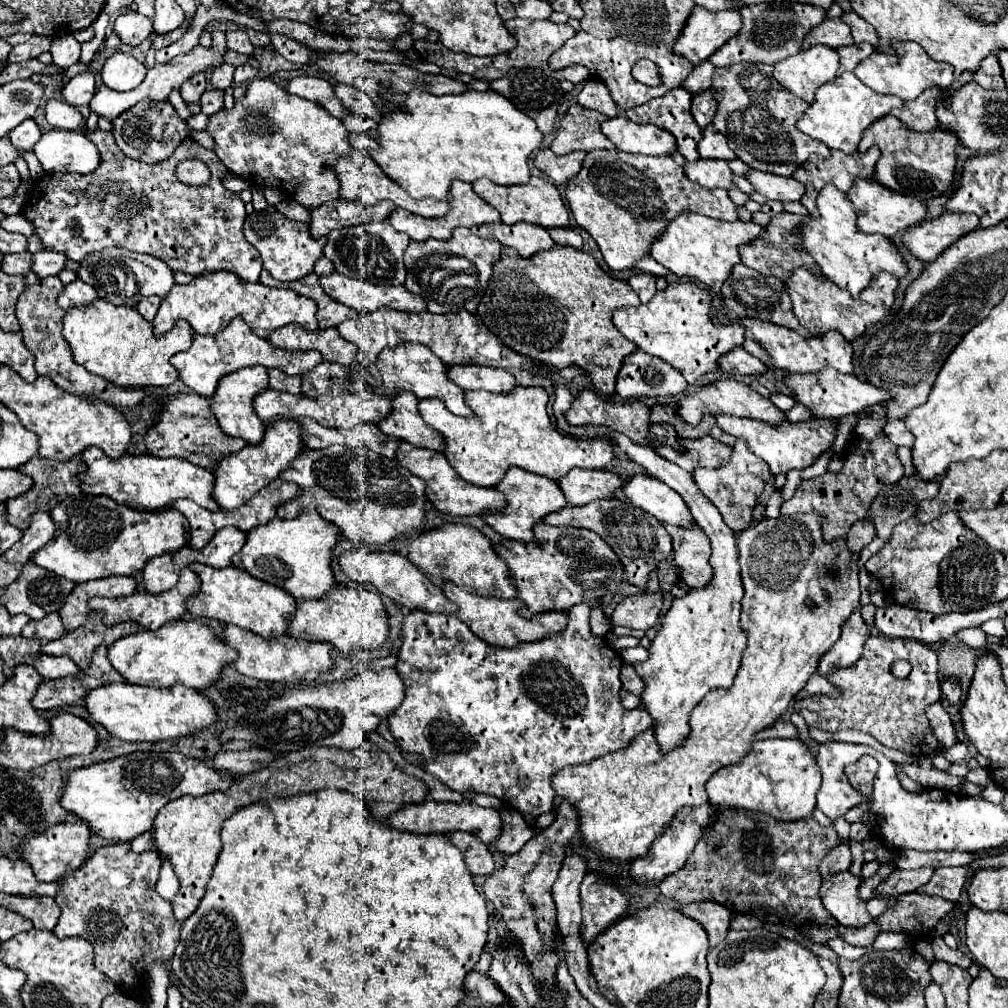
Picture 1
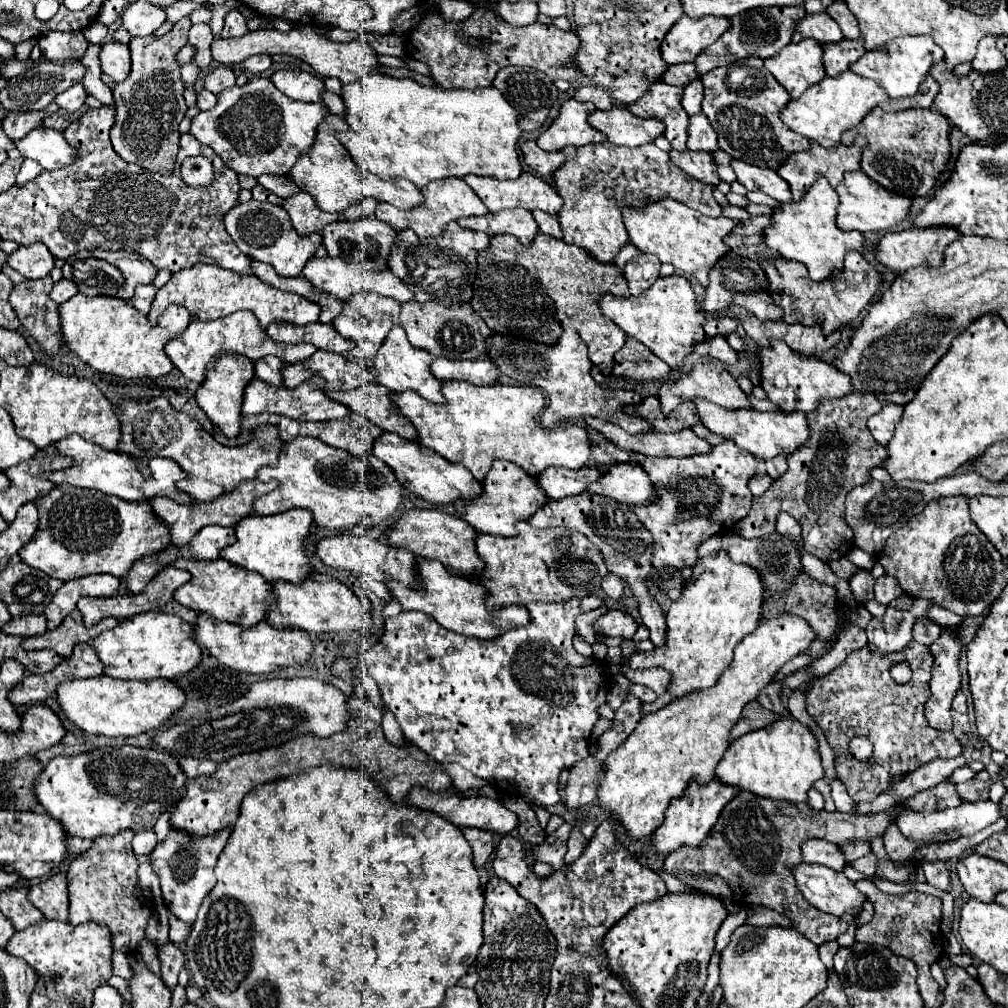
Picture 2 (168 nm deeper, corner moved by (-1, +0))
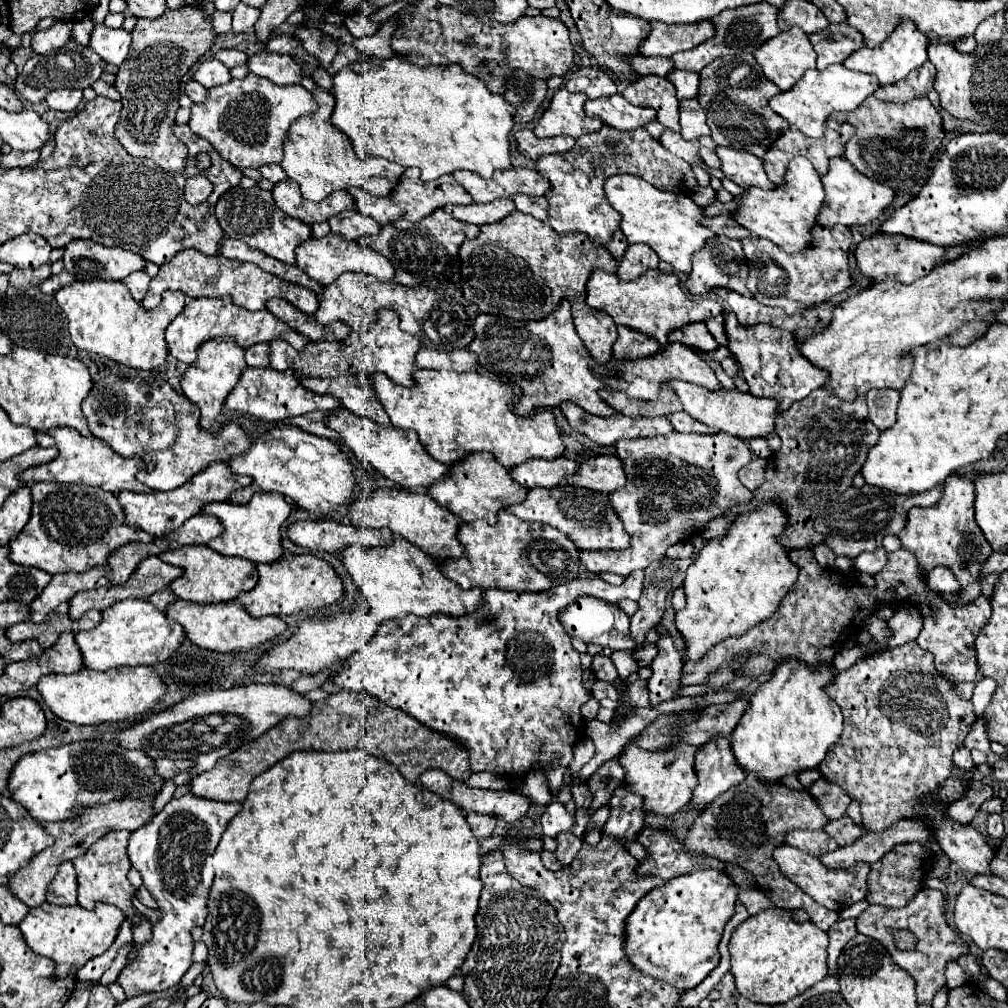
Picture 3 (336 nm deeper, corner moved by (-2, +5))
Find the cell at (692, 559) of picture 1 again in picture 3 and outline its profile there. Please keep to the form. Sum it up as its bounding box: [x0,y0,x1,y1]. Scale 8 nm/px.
[581,431,753,575]

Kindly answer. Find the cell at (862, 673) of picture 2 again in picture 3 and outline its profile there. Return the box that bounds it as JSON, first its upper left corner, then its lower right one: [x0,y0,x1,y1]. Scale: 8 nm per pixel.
[819,641,995,875]

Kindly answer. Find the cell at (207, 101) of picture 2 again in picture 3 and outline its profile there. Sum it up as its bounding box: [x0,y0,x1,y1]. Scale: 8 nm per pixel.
[183,81,205,103]

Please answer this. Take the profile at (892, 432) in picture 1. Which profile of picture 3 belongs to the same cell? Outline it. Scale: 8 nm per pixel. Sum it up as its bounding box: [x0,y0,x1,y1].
[867,389,899,429]

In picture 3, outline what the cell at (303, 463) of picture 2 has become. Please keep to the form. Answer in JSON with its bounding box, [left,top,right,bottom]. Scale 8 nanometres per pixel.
[227,425,357,513]

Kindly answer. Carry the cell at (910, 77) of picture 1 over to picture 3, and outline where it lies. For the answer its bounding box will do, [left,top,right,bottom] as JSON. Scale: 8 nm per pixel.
[843,19,929,85]

